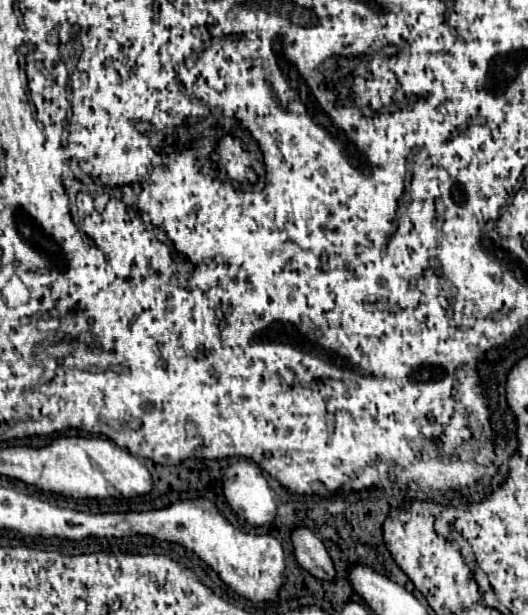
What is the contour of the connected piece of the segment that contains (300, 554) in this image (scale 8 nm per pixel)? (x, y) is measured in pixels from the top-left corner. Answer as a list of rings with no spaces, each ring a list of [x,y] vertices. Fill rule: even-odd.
[[[295,529],[291,541],[295,547],[295,557],[307,573],[329,583],[335,581],[333,561],[319,537],[315,537],[309,529]]]

